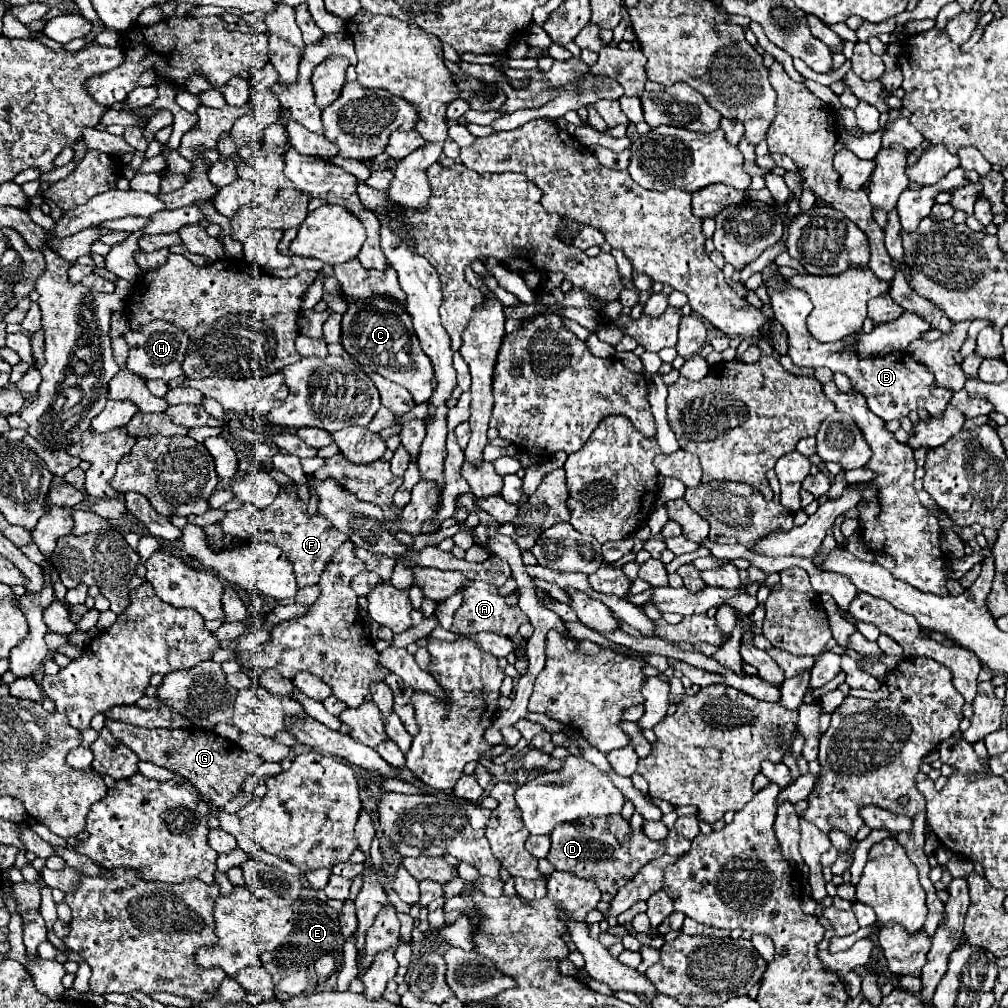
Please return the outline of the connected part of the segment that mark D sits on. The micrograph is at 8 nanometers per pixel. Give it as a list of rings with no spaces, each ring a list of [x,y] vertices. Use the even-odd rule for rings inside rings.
[[[587,816],[587,820],[573,820],[571,824],[561,824],[551,832],[551,850],[547,854],[547,860],[557,870],[573,872],[585,880],[595,880],[601,892],[617,892],[617,888],[625,886],[631,876],[635,876],[647,862],[663,854],[679,856],[687,852],[697,834],[697,816],[677,818],[665,842],[653,842],[641,830],[631,830],[629,822],[621,816]]]

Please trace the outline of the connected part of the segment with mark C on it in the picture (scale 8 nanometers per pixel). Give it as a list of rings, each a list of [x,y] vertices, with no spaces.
[[[369,296],[367,300],[347,304],[347,312],[341,320],[341,346],[361,366],[367,366],[383,378],[405,386],[417,404],[431,398],[431,380],[435,378],[433,364],[411,328],[411,314],[397,300],[391,300],[389,296]]]

